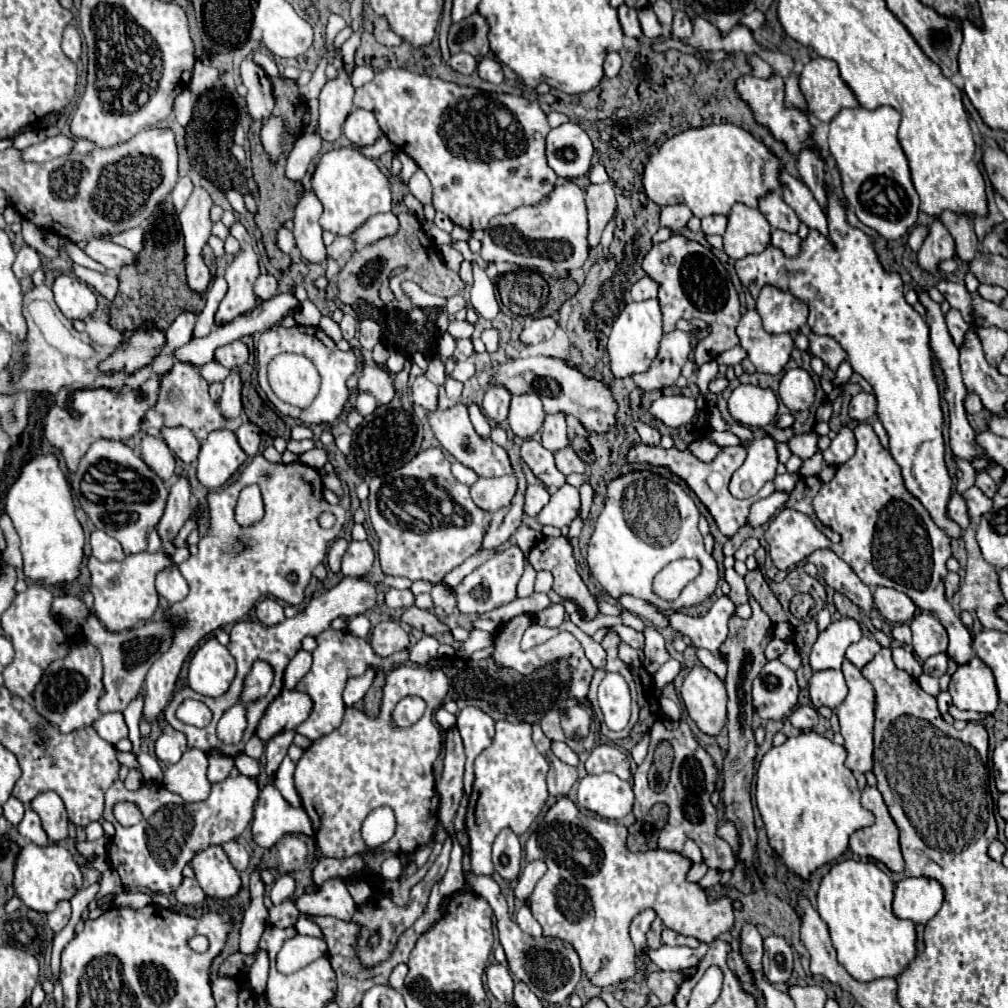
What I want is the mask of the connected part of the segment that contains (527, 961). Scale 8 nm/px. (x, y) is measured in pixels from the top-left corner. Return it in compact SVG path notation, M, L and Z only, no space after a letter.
M472 870L466 874L466 886L472 886L472 890L480 896L484 896L488 900L488 904L492 906L494 910L494 916L496 916L496 928L498 928L498 938L500 938L500 944L504 946L504 952L506 952L506 958L508 958L508 968L512 972L514 978L522 980L524 984L528 984L528 988L544 1002L548 1004L562 1004L576 988L580 976L582 976L582 970L580 970L580 960L578 960L578 954L576 950L564 942L564 940L558 940L558 938L532 938L528 934L524 934L516 922L510 920L508 916L508 906L506 906L506 900L504 896L500 894L500 886L496 884L494 878L490 876L480 876L480 874L472 874Z

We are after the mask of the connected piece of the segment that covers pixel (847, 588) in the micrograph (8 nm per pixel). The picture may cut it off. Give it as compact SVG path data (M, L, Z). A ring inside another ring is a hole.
M832 550L812 552L812 562L818 566L820 576L826 580L830 588L844 594L864 612L874 608L874 598L872 598L870 588L862 584L862 580L854 574L854 570L842 558L838 558Z

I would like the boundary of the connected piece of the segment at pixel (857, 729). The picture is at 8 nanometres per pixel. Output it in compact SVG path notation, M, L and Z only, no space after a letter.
M844 660L842 662L842 672L848 684L848 696L842 700L838 712L840 718L840 728L842 728L842 736L844 736L844 746L848 750L848 758L846 758L846 766L852 772L870 772L874 762L872 762L872 750L874 750L874 742L872 742L872 724L874 724L874 688L872 684L862 676L860 668L852 666L852 662Z

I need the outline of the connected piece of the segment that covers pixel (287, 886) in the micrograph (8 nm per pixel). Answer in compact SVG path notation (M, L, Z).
M280 876L272 886L270 898L276 904L276 898L288 898L292 894L292 890L294 890L294 880L290 876Z

